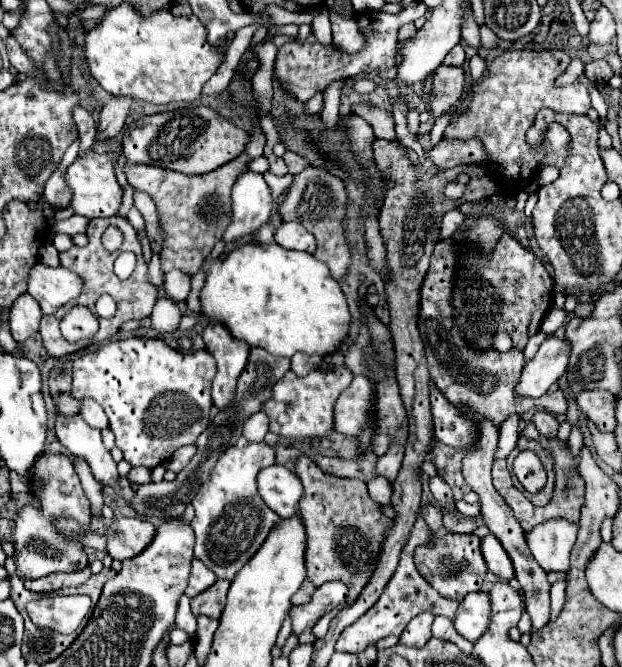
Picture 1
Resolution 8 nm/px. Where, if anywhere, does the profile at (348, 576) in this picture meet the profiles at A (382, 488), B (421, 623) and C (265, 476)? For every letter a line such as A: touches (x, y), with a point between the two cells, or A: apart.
A: touches (371, 497)
B: apart
C: touches (302, 489)

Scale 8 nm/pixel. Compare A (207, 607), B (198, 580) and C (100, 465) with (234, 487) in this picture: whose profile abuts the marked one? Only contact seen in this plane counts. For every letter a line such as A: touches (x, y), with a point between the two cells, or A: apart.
A: touches (224, 578)
B: touches (206, 566)
C: apart

